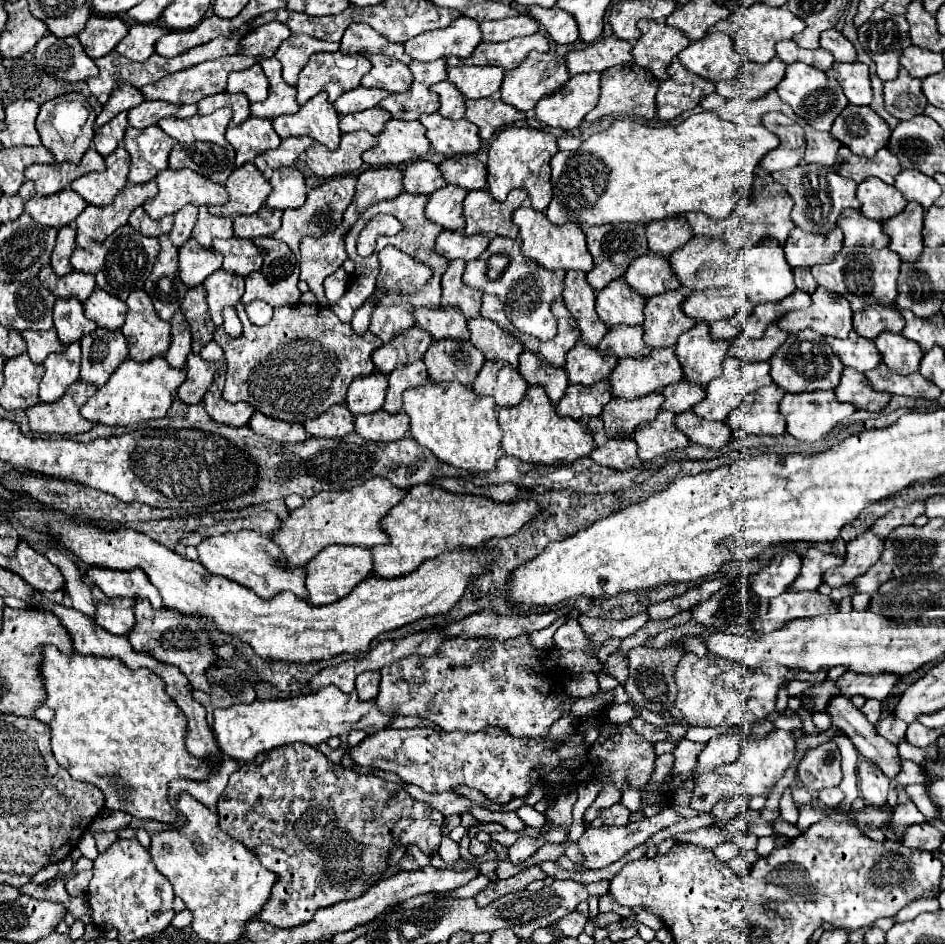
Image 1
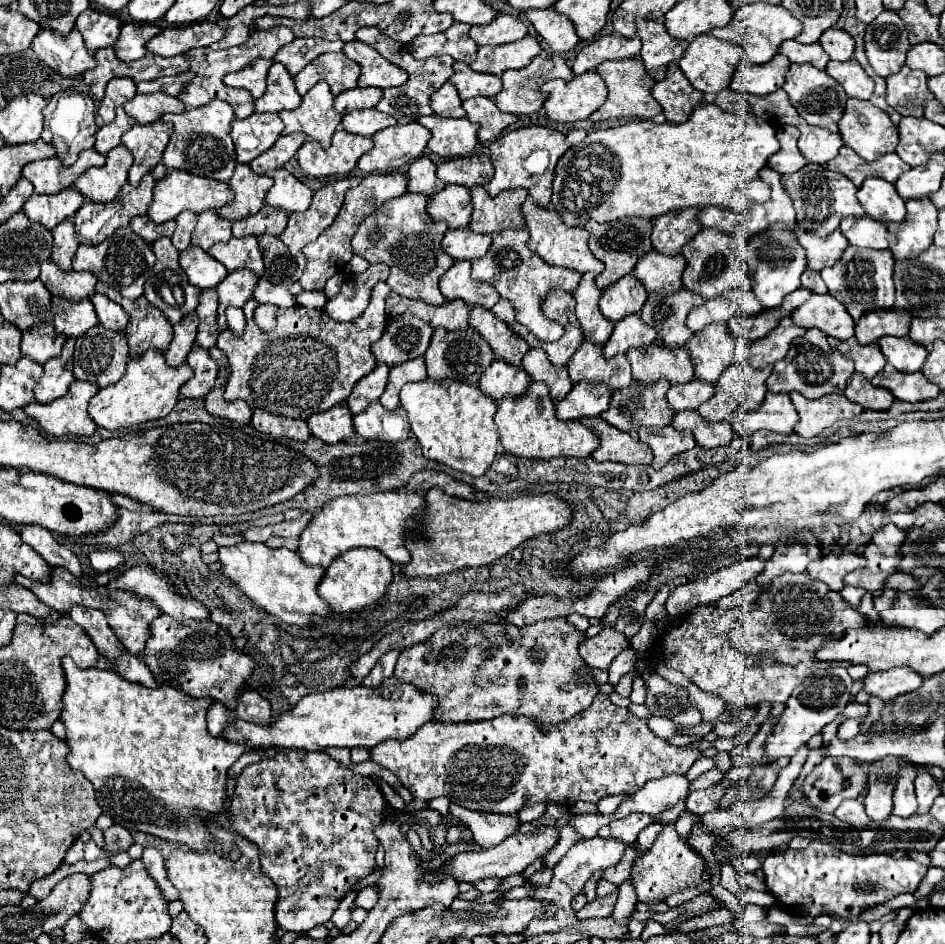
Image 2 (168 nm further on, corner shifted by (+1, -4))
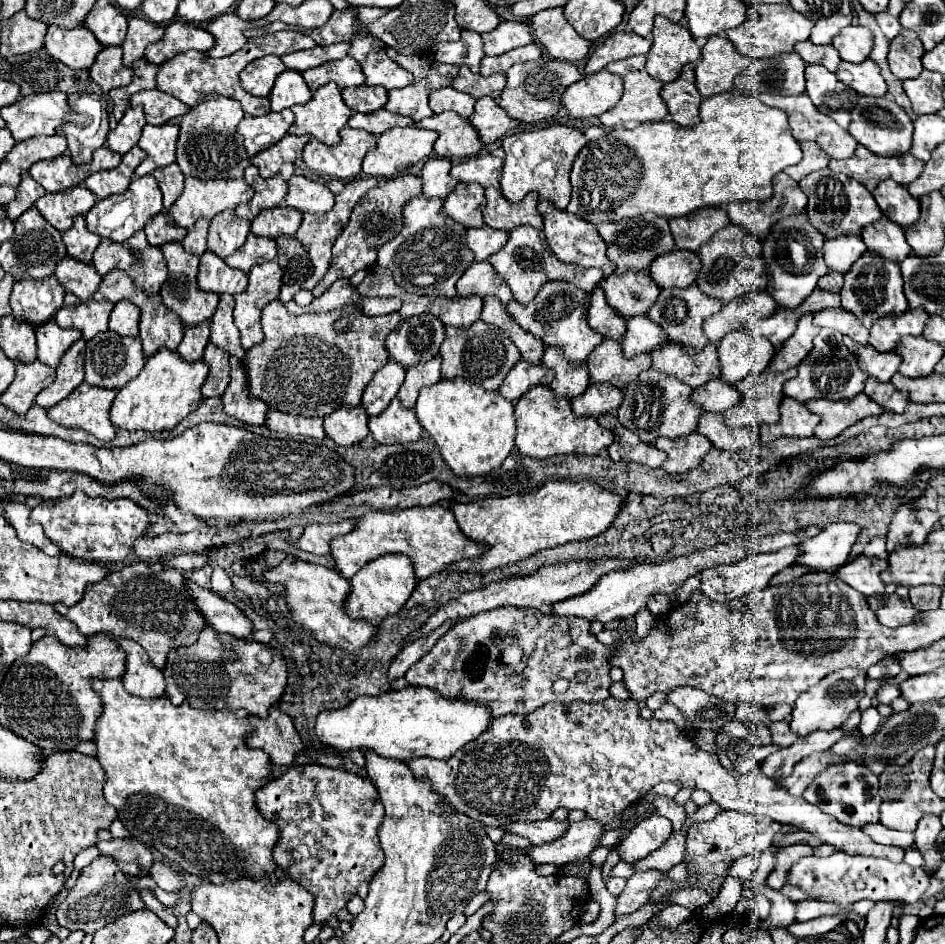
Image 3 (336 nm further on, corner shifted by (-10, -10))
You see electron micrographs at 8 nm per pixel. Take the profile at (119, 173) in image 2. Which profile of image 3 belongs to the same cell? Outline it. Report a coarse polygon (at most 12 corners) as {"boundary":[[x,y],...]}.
{"boundary":[[141,147],[123,155],[119,167],[97,171],[85,185],[97,197],[125,193],[137,165]]}

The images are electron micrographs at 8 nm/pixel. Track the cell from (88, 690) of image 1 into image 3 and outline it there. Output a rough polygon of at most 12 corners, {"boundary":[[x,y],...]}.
{"boundary":[[93,679],[105,799],[215,885],[275,877],[243,709]]}

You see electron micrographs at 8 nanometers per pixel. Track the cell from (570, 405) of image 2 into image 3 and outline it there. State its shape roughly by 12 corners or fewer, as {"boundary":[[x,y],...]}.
{"boundary":[[589,383],[571,401],[575,415],[619,409],[623,393],[611,383]]}

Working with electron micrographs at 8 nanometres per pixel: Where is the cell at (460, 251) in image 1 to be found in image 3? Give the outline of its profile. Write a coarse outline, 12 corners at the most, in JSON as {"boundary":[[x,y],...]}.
{"boundary":[[467,229],[467,247],[483,261],[507,243],[507,231]]}

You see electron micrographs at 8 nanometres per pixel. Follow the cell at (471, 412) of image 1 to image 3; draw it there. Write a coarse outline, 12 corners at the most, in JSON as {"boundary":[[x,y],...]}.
{"boundary":[[467,379],[423,387],[415,413],[455,475],[515,447],[513,403]]}

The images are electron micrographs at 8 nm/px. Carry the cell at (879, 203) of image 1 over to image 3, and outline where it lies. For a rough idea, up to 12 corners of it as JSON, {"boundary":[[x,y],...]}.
{"boundary":[[891,179],[873,197],[883,215],[903,229],[919,219],[919,201]]}

